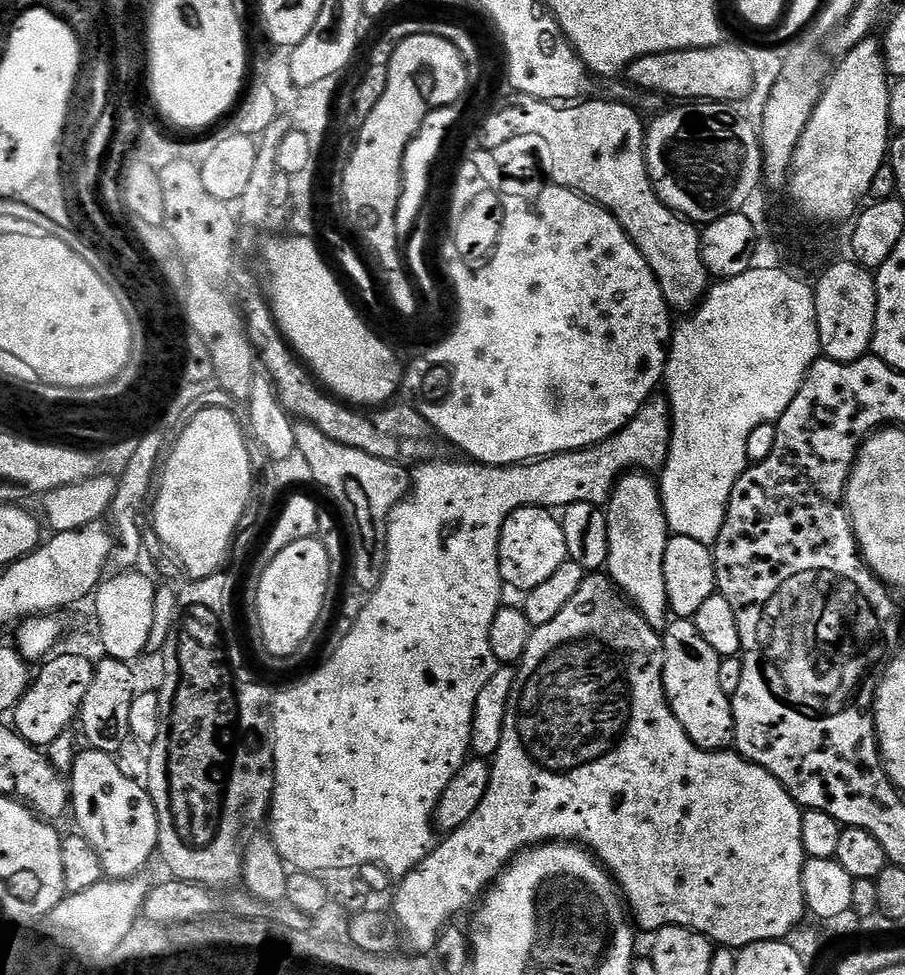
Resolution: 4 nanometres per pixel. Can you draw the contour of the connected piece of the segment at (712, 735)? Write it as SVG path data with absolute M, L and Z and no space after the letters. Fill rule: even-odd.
M673 619L663 629L664 642L664 693L672 707L674 718L699 748L708 752L727 749L736 735L732 701L722 690L718 678L721 656L698 634L692 620Z

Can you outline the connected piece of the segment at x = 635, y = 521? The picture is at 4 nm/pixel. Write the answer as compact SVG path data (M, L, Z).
M632 470L616 481L612 498L606 505L610 554L607 575L630 601L633 608L646 618L651 628L663 629L670 620L664 559L670 539L664 507L660 501L659 483L651 475Z

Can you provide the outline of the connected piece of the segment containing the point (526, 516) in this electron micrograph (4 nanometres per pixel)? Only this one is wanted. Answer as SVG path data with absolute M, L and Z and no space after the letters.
M529 506L508 515L498 542L498 566L509 589L521 588L521 593L527 594L534 586L546 582L546 578L550 578L550 574L554 574L554 570L558 570L558 566L562 566L567 559L562 526L549 509Z

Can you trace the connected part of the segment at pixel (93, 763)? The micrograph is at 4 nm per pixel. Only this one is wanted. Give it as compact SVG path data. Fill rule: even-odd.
M88 748L87 750L77 751L76 761L72 767L70 773L70 812L71 815L76 815L76 824L78 827L79 835L86 838L86 842L90 842L90 846L94 846L94 850L98 850L98 858L102 862L104 867L105 877L111 878L113 880L131 880L133 878L139 877L140 872L148 863L151 862L152 856L157 855L160 843L158 842L158 834L160 833L160 827L158 826L158 814L154 810L154 802L150 798L147 787L143 784L132 780L131 776L128 776L127 773L123 772L120 769L119 762L115 755L109 754L107 752L99 752L96 748Z

